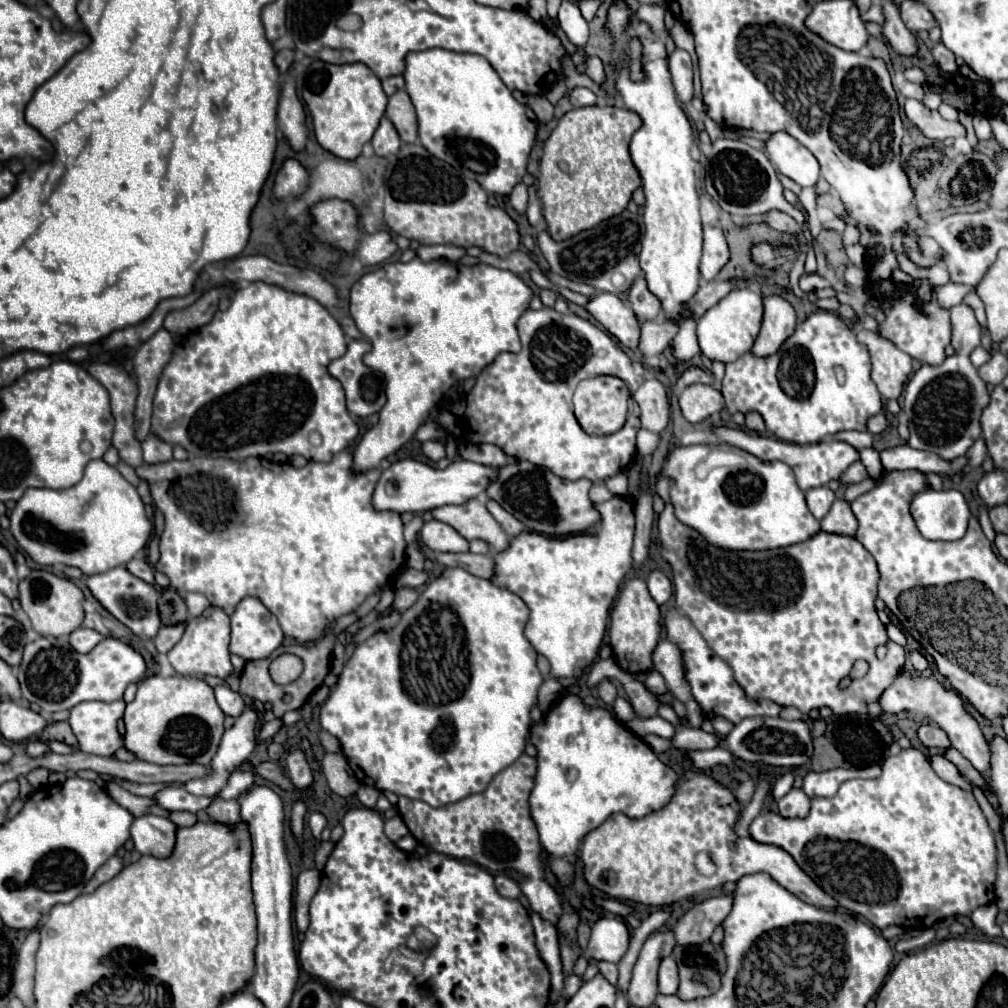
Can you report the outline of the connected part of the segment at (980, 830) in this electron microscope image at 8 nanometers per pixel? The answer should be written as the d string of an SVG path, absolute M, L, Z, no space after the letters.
M914 748L902 750L898 756L890 756L884 760L884 768L882 774L878 778L872 780L846 780L838 794L832 798L814 798L812 800L812 808L810 814L806 818L782 818L780 814L774 812L764 812L760 814L752 826L750 826L750 836L758 842L764 844L776 844L780 848L784 848L786 852L792 854L792 858L796 860L796 864L826 892L830 894L842 908L854 912L854 914L862 914L870 920L870 924L874 924L876 928L886 928L886 926L904 926L906 930L910 928L930 928L936 922L944 920L944 918L952 918L952 916L970 916L972 910L976 910L978 906L984 904L992 904L996 900L994 896L994 880L996 880L996 842L994 842L994 834L978 806L978 802L974 800L974 796L958 786L952 786L948 782L944 782L942 778L936 776L936 772L930 766L930 760Z

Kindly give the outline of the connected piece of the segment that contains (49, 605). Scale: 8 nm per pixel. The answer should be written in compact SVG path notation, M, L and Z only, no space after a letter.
M32 570L22 582L20 582L20 606L28 614L32 628L40 636L68 636L76 628L82 626L84 620L84 608L82 608L84 594L82 590L72 584L68 578L60 578L46 570Z

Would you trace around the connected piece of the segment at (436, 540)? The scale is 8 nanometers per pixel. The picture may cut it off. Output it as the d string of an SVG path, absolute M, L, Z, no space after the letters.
M430 520L420 530L420 540L434 552L468 552L468 540L462 538L452 526Z

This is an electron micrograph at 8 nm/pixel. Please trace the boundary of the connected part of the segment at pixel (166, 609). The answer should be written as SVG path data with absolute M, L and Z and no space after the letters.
M166 588L164 592L160 592L158 602L160 602L158 610L160 610L162 624L178 624L186 620L186 614L188 614L186 602L174 588Z

